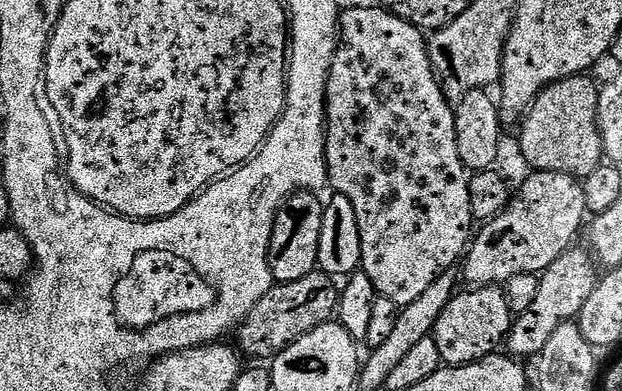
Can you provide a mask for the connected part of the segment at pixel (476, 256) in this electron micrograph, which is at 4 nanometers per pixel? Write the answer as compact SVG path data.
M548 171L532 176L514 206L499 218L490 220L489 225L484 226L487 228L474 236L461 263L463 279L471 283L467 285L472 288L506 285L513 277L544 273L558 258L572 250L574 243L571 242L578 237L583 222L584 227L588 222L587 193L580 180Z

